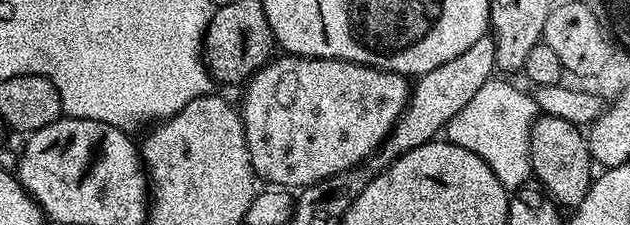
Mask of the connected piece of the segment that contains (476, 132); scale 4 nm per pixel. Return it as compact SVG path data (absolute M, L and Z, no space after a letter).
M500 76L481 81L472 93L465 97L462 112L458 112L458 116L448 122L446 138L447 141L458 144L458 148L466 148L466 152L482 156L482 160L490 164L490 172L498 176L504 189L515 192L533 177L530 136L538 111L536 99L529 91L527 94L526 91L519 90L512 80L496 77Z

